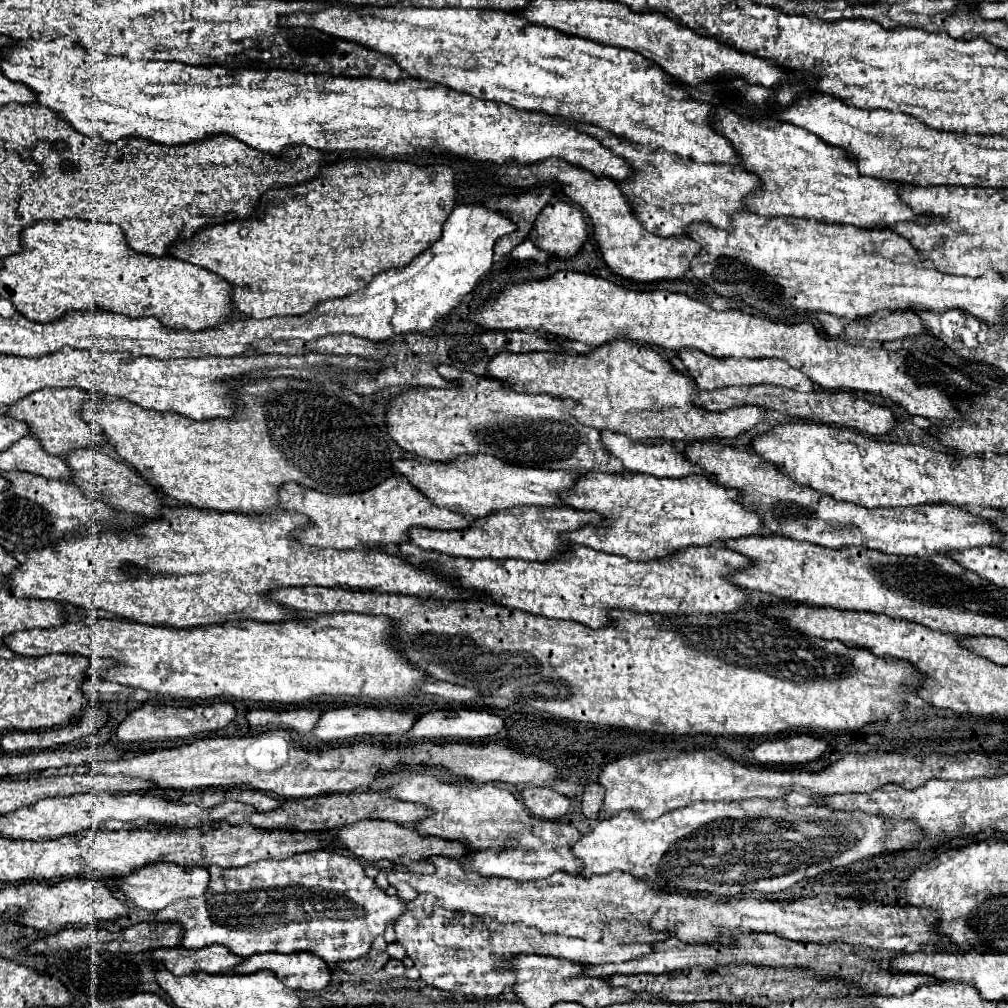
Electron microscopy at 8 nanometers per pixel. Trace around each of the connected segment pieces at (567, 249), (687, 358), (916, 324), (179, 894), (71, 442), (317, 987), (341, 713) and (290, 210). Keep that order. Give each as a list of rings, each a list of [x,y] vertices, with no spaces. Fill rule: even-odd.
[[[554,199],[548,203],[536,219],[536,231],[530,233],[530,241],[552,255],[572,257],[588,239],[588,223],[582,217],[578,205]]]
[[[680,349],[680,359],[686,365],[686,371],[694,377],[694,383],[698,385],[700,391],[714,391],[714,389],[724,389],[724,387],[734,387],[734,385],[782,385],[794,391],[804,391],[804,393],[812,393],[814,391],[814,383],[800,373],[798,369],[786,365],[786,361],[766,361],[766,359],[736,359],[736,357],[724,357],[724,359],[716,359],[710,357],[698,349]]]
[[[876,311],[870,317],[842,321],[828,313],[816,313],[830,337],[842,339],[868,339],[868,341],[894,341],[908,335],[928,333],[922,319],[912,311]]]
[[[152,863],[148,867],[142,867],[138,873],[130,873],[128,877],[118,879],[118,889],[130,901],[134,901],[134,905],[138,905],[140,909],[158,913],[160,909],[164,909],[166,905],[170,905],[176,899],[190,899],[190,897],[204,895],[208,889],[208,879],[210,879],[210,875],[202,867],[186,869],[186,867],[178,867],[174,863]]]
[[[66,387],[66,389],[42,389],[38,393],[32,393],[30,397],[18,401],[18,405],[8,407],[8,415],[28,421],[32,427],[30,431],[42,441],[44,449],[52,455],[60,455],[64,457],[66,453],[80,449],[80,447],[90,447],[96,449],[98,445],[106,443],[106,437],[92,425],[86,423],[82,411],[84,411],[84,401],[90,401],[92,395],[82,391],[82,389],[74,389],[74,387]]]
[[[254,953],[234,967],[236,973],[254,973],[262,969],[276,973],[290,989],[322,991],[330,983],[330,967],[312,953]]]
[[[344,707],[330,709],[320,715],[312,735],[320,741],[344,741],[352,737],[374,737],[374,735],[404,735],[410,725],[418,719],[416,711],[390,711],[390,709],[368,709],[368,707]]]
[[[346,159],[346,161],[338,161],[334,165],[326,165],[320,175],[308,183],[296,185],[296,187],[284,187],[284,189],[270,189],[264,193],[258,211],[246,219],[246,221],[230,221],[224,225],[214,225],[214,227],[204,227],[202,231],[196,233],[196,237],[188,239],[188,241],[180,241],[170,249],[170,255],[174,255],[176,259],[188,261],[192,265],[204,267],[208,271],[214,271],[216,275],[224,277],[232,289],[232,301],[234,307],[240,313],[246,313],[248,317],[256,317],[256,319],[264,319],[264,317],[276,317],[276,315],[306,315],[310,313],[318,301],[326,301],[326,299],[336,299],[336,297],[346,297],[352,295],[360,289],[364,289],[376,275],[390,271],[390,269],[404,269],[408,267],[408,263],[420,255],[430,243],[440,239],[440,231],[442,225],[446,221],[446,217],[450,215],[450,211],[454,209],[454,171],[446,165],[446,163],[432,163],[432,165],[414,165],[408,161],[398,161],[398,159]]]

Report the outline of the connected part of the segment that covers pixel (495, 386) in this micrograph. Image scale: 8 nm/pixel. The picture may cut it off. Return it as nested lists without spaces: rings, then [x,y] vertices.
[[[438,365],[438,373],[444,379],[458,379],[460,385],[454,389],[424,389],[416,387],[408,393],[402,393],[392,399],[386,423],[392,439],[404,449],[418,457],[430,461],[454,461],[460,455],[492,455],[506,463],[524,465],[524,467],[542,467],[542,469],[562,469],[562,471],[606,471],[608,463],[614,459],[602,443],[602,431],[578,423],[570,411],[576,407],[576,401],[558,399],[550,395],[518,393],[506,383],[490,377],[478,377],[472,373],[456,373],[454,367]]]

